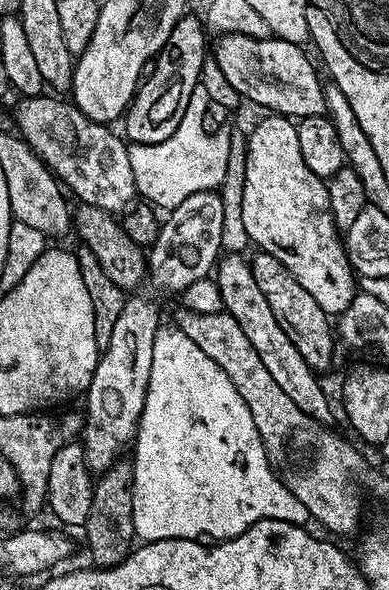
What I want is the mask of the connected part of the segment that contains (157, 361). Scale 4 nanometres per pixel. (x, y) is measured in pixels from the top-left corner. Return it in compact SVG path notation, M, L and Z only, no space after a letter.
M163 326L156 333L156 341L152 345L152 373L146 390L146 404L142 410L142 416L138 419L138 430L132 440L132 462L134 464L134 488L132 489L132 521L134 522L134 533L139 540L155 543L161 539L197 539L205 537L210 541L221 541L223 539L234 539L240 533L244 533L256 521L261 519L275 519L276 521L288 521L299 525L305 524L310 519L308 509L296 497L292 497L290 490L278 480L278 475L271 467L266 450L262 444L260 433L256 429L256 421L252 421L252 413L248 413L248 405L244 405L244 397L236 393L232 381L228 381L228 373L192 341L177 326Z

